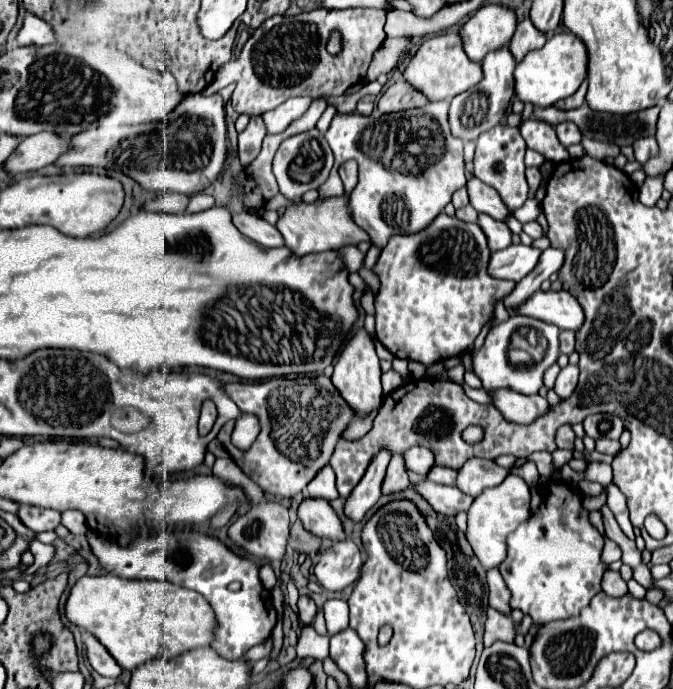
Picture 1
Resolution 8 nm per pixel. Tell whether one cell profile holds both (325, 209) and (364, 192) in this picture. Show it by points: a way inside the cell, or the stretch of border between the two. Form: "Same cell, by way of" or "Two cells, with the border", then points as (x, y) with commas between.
Two cells, with the border (358, 166), (358, 184), (350, 192), (349, 197), (349, 209), (352, 213), (352, 218), (358, 225)

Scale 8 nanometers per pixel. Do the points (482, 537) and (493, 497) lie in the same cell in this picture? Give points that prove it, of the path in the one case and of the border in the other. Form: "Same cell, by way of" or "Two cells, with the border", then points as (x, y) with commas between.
Same cell, by way of (491, 517)

